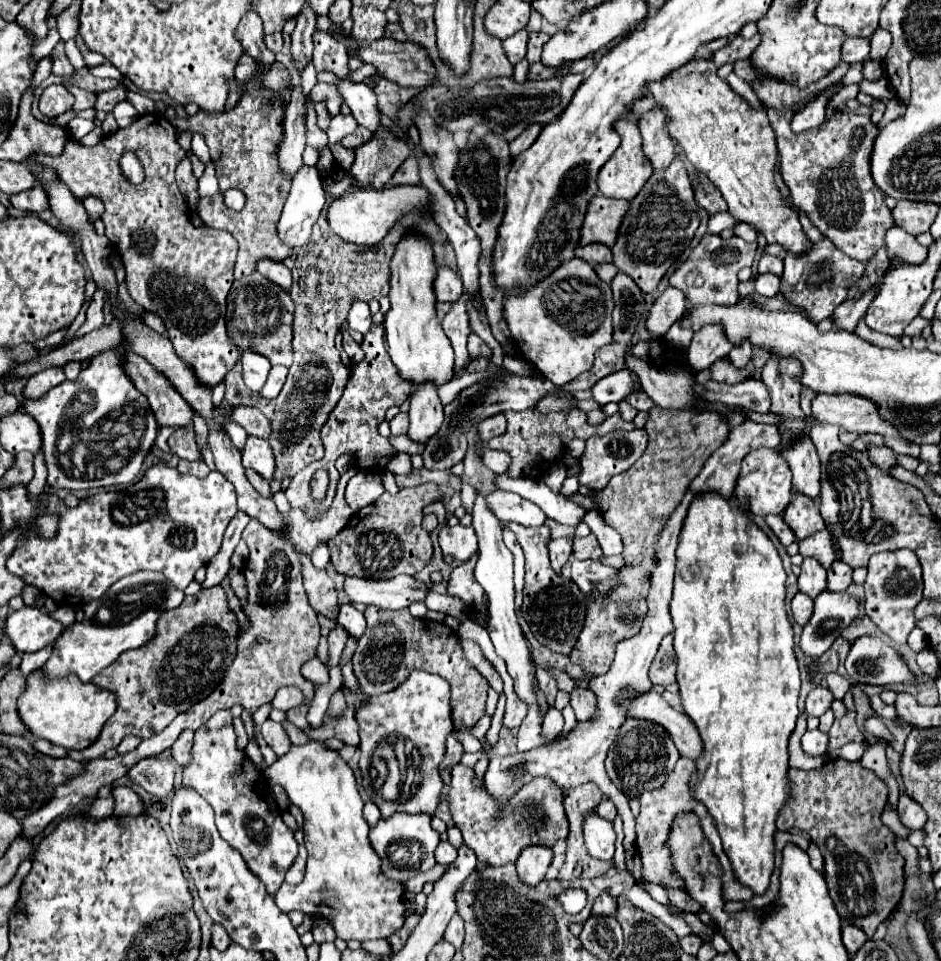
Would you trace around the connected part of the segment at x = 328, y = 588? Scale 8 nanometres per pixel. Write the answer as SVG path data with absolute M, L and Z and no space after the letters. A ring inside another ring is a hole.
M301 557L303 563L303 579L305 579L305 591L309 595L309 603L317 613L323 613L327 617L337 617L339 605L337 605L337 591L335 583L327 577L325 571L317 571L311 565L309 557Z

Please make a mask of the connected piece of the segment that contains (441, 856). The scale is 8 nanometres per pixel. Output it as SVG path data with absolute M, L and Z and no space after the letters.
M441 841L435 851L435 859L439 865L451 865L457 859L457 849L449 841Z

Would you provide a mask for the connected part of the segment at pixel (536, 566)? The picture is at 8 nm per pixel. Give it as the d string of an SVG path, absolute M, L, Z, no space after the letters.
M501 523L501 527L511 529L523 547L525 553L525 589L523 589L523 617L535 635L535 639L545 645L547 649L555 653L565 653L569 655L577 643L577 637L583 629L585 621L585 595L575 587L573 583L565 583L561 575L555 575L555 571L549 565L549 527L523 527L517 523Z

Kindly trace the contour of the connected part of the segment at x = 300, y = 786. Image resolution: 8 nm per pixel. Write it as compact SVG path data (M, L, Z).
M309 741L305 745L291 745L287 755L279 757L271 767L265 769L265 777L269 785L281 785L291 803L297 805L303 813L305 819L305 845L309 851L307 859L307 875L305 879L291 887L289 883L283 883L281 889L275 893L275 903L281 911L289 913L293 909L303 911L307 915L323 915L333 921L335 933L339 939L357 939L357 941L367 941L367 939L381 939L389 937L403 925L403 911L405 907L401 905L403 901L403 887L397 881L387 879L381 873L381 859L373 851L369 843L369 825L363 819L363 801L357 791L355 775L351 767L341 759L339 751L329 749L321 741Z

